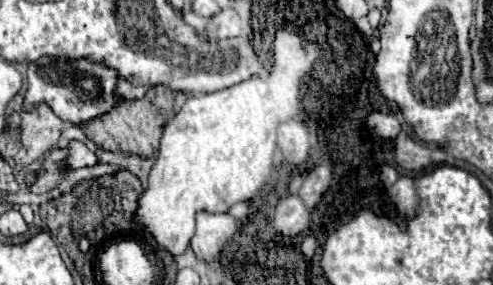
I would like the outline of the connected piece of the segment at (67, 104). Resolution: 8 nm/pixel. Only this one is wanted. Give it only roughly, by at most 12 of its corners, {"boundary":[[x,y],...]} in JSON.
{"boundary":[[91,59],[29,63],[25,95],[75,125],[119,103],[117,71]]}

